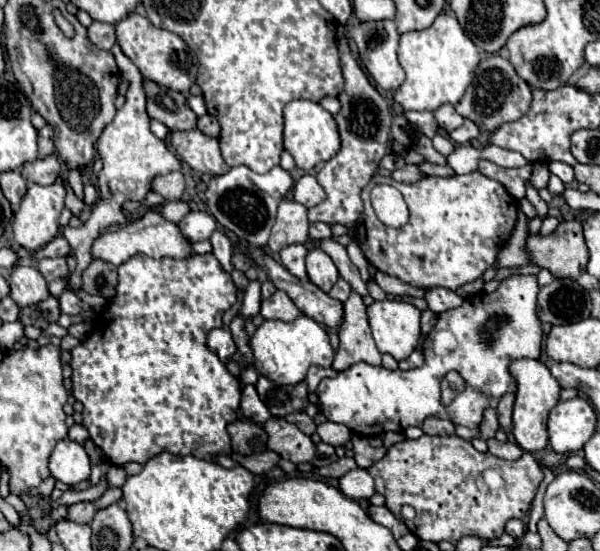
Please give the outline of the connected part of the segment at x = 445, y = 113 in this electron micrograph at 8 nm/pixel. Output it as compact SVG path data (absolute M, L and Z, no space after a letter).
M449 103L441 105L433 115L435 115L435 119L437 119L437 125L439 125L441 129L445 129L447 133L463 125L463 117L461 117L461 115L455 111L455 107L449 105Z

